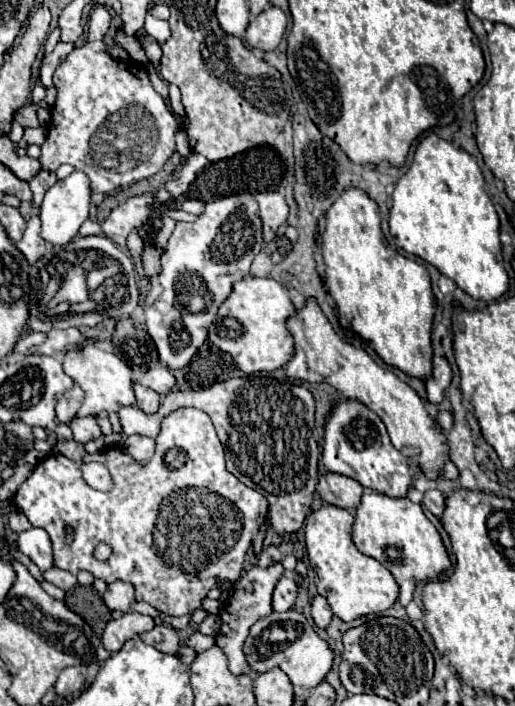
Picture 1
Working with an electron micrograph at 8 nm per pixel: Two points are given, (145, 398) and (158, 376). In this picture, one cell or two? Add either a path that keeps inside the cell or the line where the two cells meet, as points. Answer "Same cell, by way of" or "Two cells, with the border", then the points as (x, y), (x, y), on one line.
Two cells, with the border (134, 384), (140, 383), (141, 385), (148, 387), (150, 390), (156, 391), (158, 394), (161, 394), (162, 396)

